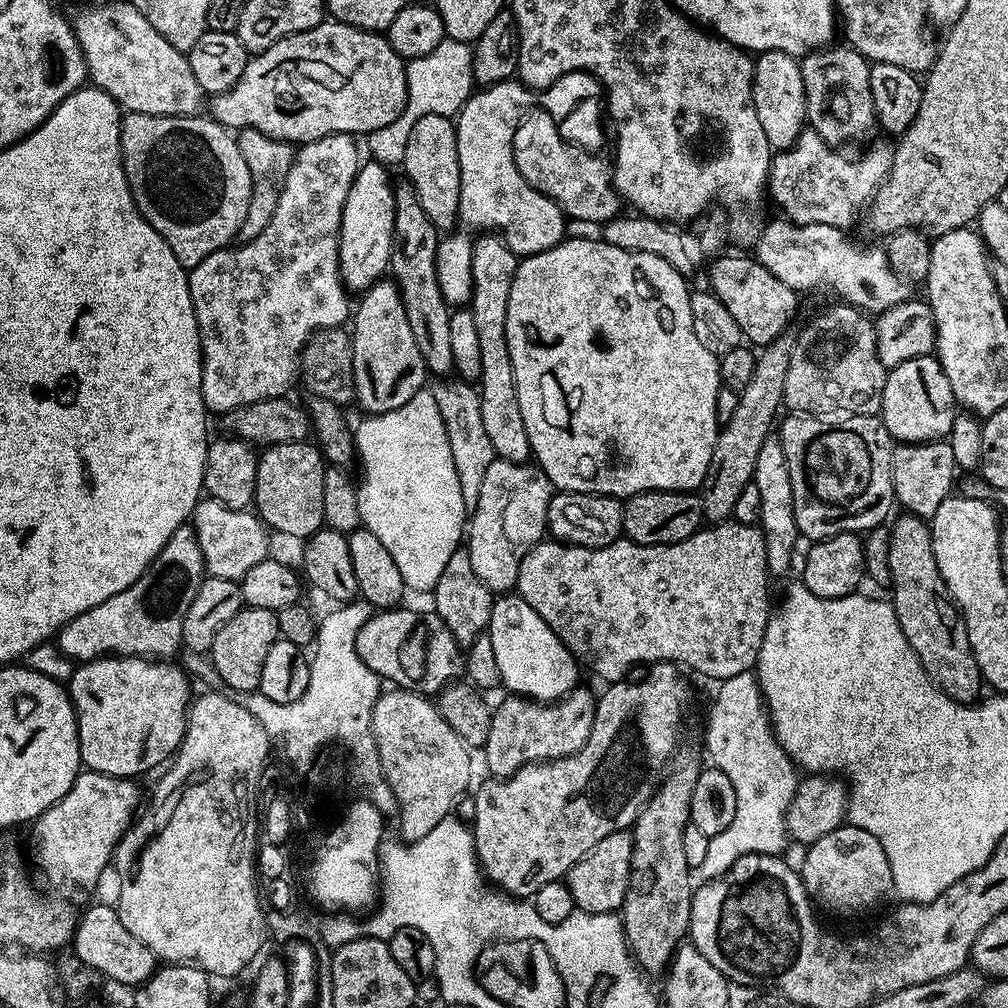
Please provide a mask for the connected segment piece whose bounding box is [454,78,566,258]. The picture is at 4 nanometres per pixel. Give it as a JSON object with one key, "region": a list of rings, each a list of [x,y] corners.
{"region":[[[519,79],[503,80],[497,84],[489,84],[473,91],[467,103],[461,106],[454,117],[456,125],[456,145],[458,146],[458,162],[462,170],[462,194],[460,195],[459,223],[468,228],[477,228],[480,234],[491,230],[504,241],[504,245],[515,252],[517,257],[532,256],[546,248],[553,248],[556,243],[565,239],[564,223],[566,217],[556,203],[546,198],[546,194],[534,192],[520,176],[518,166],[514,162],[512,143],[516,127],[522,119],[522,111],[533,107],[533,89],[523,87]]]}

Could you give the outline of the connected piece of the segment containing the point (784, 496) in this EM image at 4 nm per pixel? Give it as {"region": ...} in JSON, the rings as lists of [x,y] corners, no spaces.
{"region":[[[769,438],[758,450],[758,462],[754,462],[752,483],[758,486],[762,497],[762,514],[759,529],[766,542],[766,562],[773,577],[780,576],[792,564],[792,551],[796,548],[798,533],[794,522],[794,490],[790,486],[790,466],[786,466],[786,450],[779,439]]]}

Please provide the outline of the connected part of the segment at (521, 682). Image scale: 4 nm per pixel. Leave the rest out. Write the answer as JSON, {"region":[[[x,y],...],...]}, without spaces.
{"region":[[[504,594],[493,603],[486,635],[490,642],[494,642],[500,683],[505,689],[509,688],[509,693],[537,702],[551,702],[577,687],[579,680],[576,679],[581,669],[576,657],[560,641],[558,634],[554,634],[554,630],[550,630],[550,626],[546,626],[530,606],[526,606],[521,596]]]}

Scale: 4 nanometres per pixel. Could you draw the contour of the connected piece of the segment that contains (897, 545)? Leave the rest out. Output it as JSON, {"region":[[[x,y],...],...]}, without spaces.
{"region":[[[898,516],[890,524],[890,602],[898,614],[902,634],[906,634],[914,654],[920,656],[933,684],[951,700],[971,705],[982,689],[980,667],[970,646],[970,634],[966,634],[964,615],[948,593],[946,582],[942,582],[938,562],[934,562],[929,521],[921,516]]]}

